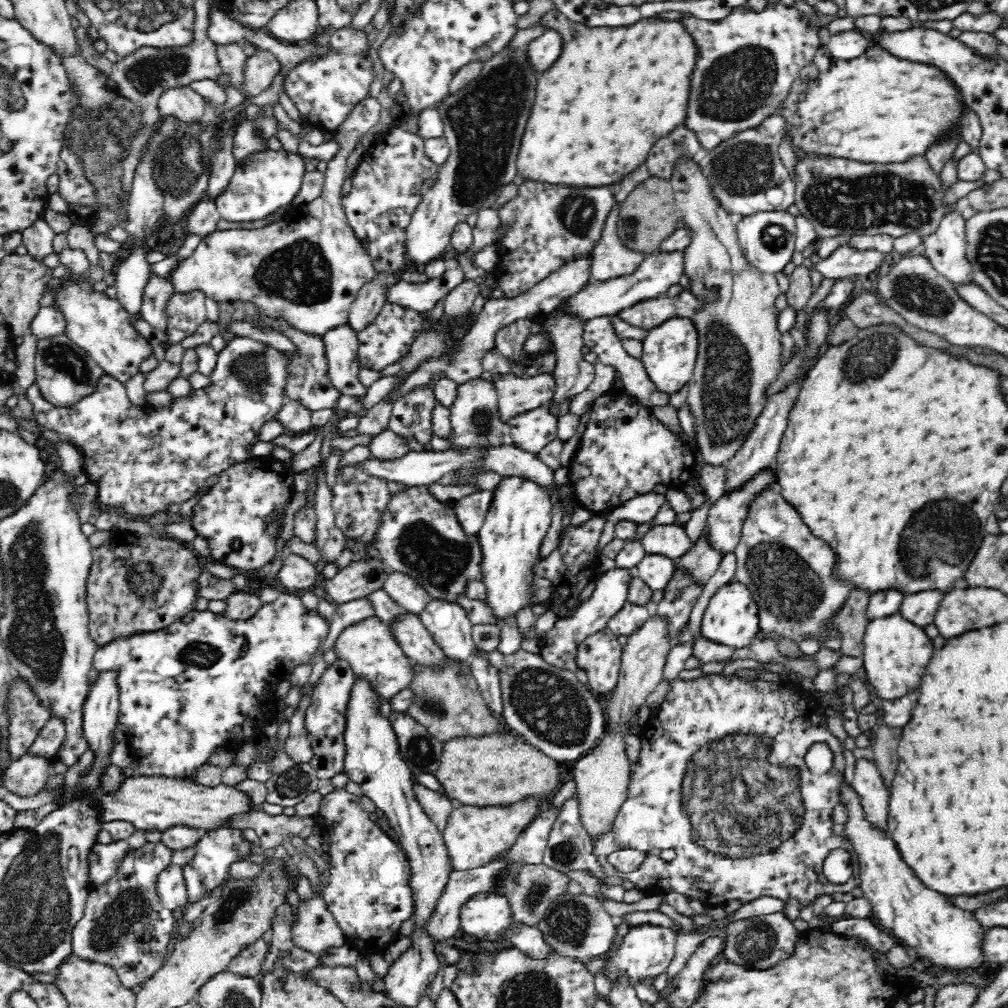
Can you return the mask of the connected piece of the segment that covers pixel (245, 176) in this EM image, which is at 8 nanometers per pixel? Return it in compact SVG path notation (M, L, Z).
M281 150L263 157L265 157L263 162L254 163L254 156L252 156L246 164L236 166L228 190L219 196L215 203L222 219L236 223L262 220L282 209L286 204L292 203L302 191L307 167L298 153L287 153Z

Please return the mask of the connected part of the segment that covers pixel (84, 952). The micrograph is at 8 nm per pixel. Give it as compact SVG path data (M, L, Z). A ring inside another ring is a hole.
M162 840L147 842L140 850L131 850L116 878L102 888L94 889L88 893L82 918L76 921L71 934L71 947L73 953L81 958L103 962L111 966L124 983L124 986L132 989L142 984L152 976L156 969L169 957L167 952L167 934L172 930L172 911L164 908L158 900L156 892L157 876L164 868L174 863L175 850L166 845Z

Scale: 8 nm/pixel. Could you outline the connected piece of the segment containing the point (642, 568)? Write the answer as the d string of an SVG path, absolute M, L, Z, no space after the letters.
M648 554L635 567L652 591L662 590L677 568L677 561L661 554Z

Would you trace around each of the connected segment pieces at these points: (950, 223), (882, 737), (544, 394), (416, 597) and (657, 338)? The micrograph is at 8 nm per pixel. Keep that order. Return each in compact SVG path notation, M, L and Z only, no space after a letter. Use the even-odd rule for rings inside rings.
M962 205L948 208L938 229L923 239L920 253L951 282L972 281L965 258L965 221Z
M883 723L876 728L874 732L874 762L878 765L882 777L884 777L884 783L888 785L892 782L892 779L896 776L896 768L898 768L898 742L902 739L902 726L890 726L888 723Z
M510 372L494 375L500 395L500 411L504 421L515 414L547 407L555 394L556 377L554 373L537 373L534 376L518 377Z
M394 571L384 581L383 589L392 597L400 610L419 613L430 600L432 594L426 590L412 575Z
M672 317L653 330L646 331L641 359L648 380L658 392L672 398L678 390L682 390L692 378L698 354L698 338L696 328L688 317Z

